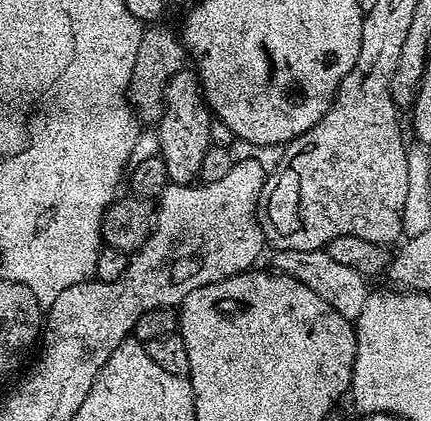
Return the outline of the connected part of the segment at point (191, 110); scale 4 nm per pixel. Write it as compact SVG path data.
M191 68L177 71L168 80L164 92L164 114L158 126L160 149L158 155L166 163L168 180L174 185L191 185L199 178L202 159L206 156L210 139L210 127L214 114L208 107L200 79Z

